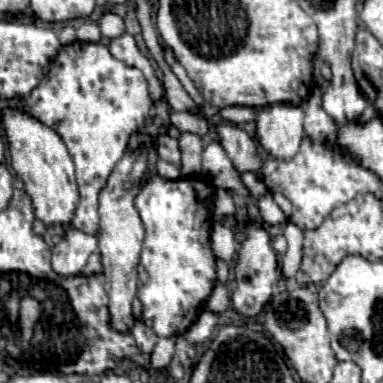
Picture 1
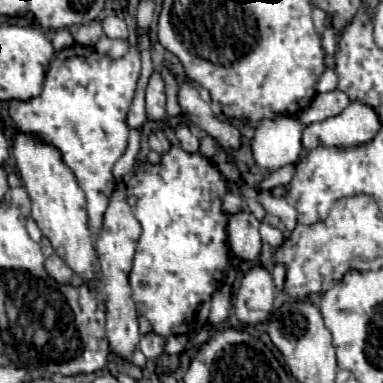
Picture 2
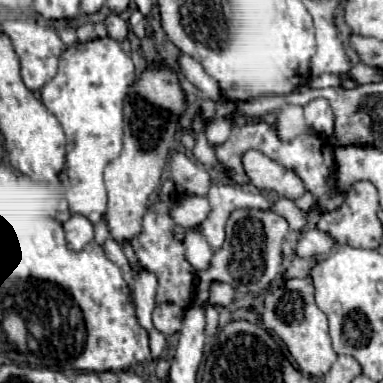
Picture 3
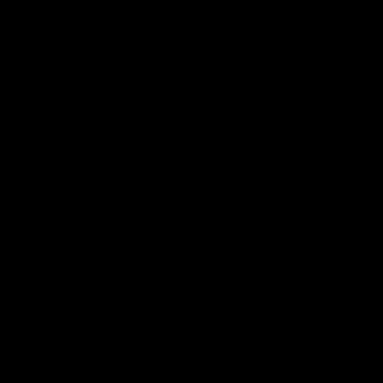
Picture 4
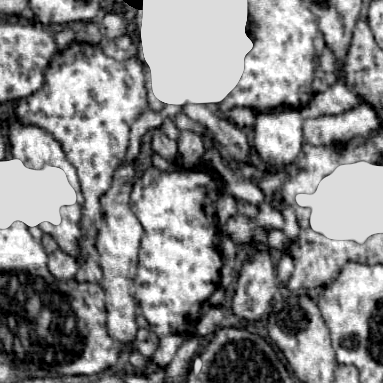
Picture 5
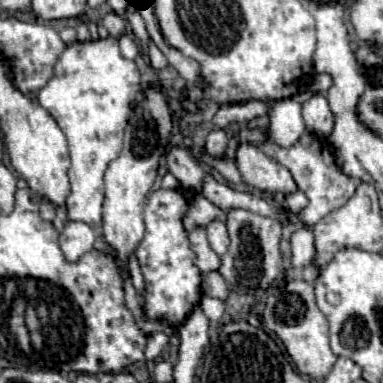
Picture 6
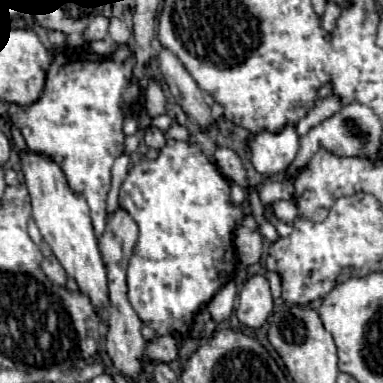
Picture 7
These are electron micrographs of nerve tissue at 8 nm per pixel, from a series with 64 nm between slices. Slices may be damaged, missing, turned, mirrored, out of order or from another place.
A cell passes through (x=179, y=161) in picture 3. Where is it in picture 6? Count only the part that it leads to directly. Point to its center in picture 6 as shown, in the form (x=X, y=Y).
(x=180, y=161)

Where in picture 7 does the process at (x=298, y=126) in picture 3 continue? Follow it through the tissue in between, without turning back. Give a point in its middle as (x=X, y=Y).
(x=272, y=154)

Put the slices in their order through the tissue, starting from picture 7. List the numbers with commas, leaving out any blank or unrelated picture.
7, 2, 5, 1, 6, 3

